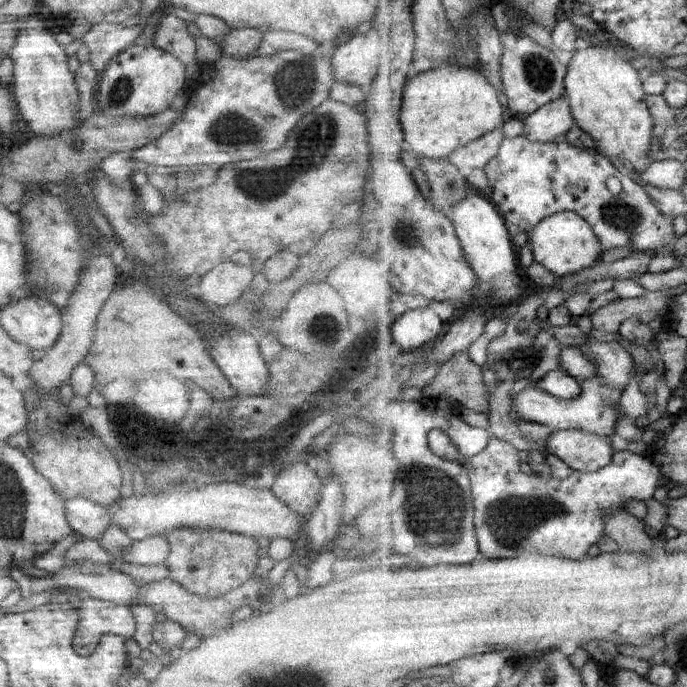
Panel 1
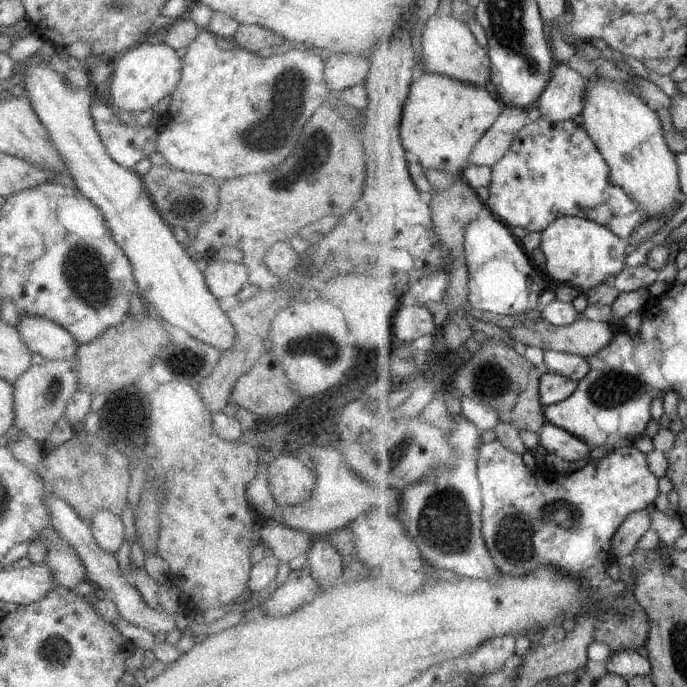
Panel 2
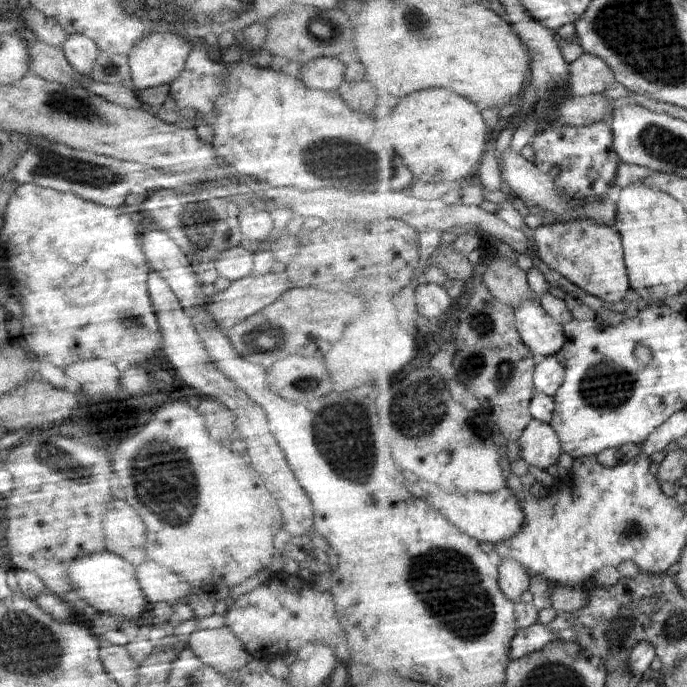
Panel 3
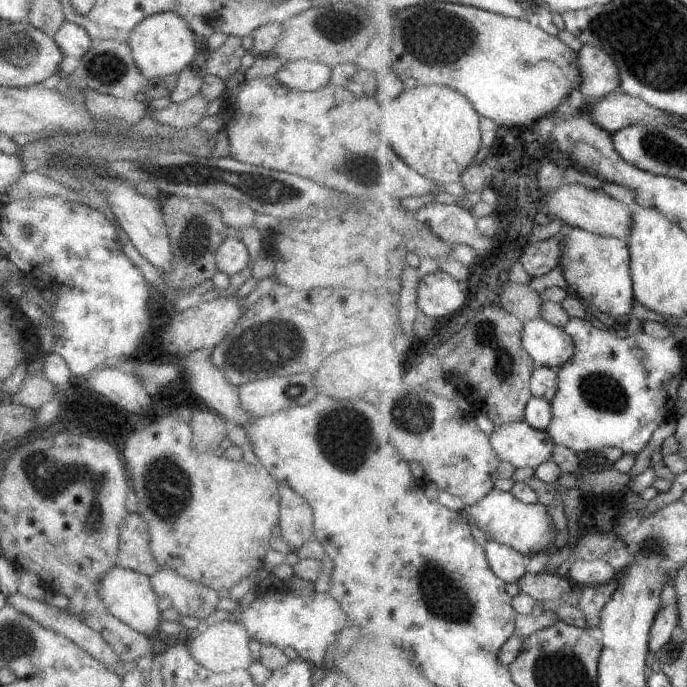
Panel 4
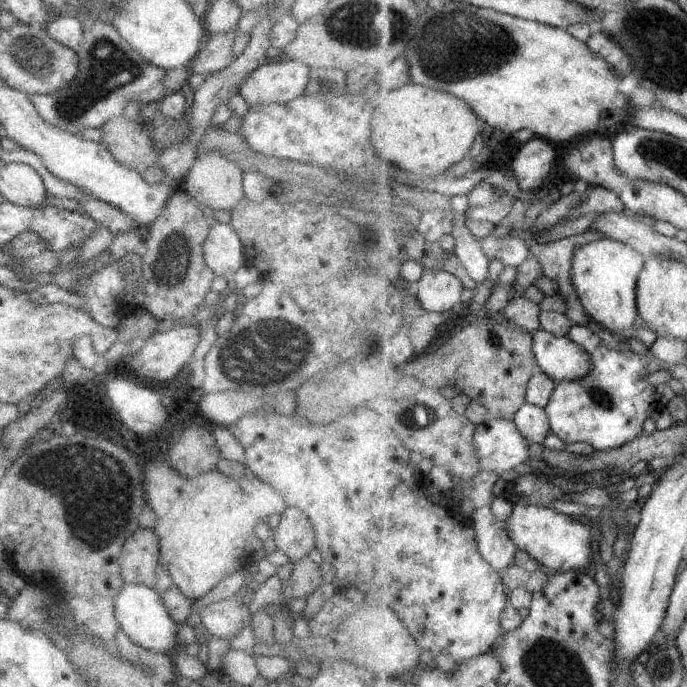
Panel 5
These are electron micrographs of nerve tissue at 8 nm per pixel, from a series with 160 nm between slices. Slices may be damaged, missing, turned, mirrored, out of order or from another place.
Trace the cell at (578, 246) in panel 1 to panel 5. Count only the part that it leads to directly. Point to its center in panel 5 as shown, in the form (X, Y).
(606, 273)

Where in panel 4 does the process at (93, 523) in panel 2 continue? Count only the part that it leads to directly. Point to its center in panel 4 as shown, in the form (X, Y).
(188, 599)

